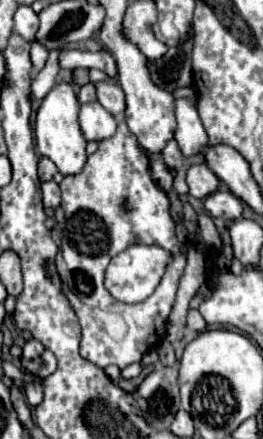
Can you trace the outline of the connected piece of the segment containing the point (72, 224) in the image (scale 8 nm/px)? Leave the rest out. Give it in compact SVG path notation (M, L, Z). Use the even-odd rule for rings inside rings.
M123 120L113 138L99 142L97 152L87 158L87 164L79 174L63 178L61 192L63 202L55 210L57 224L53 228L53 238L73 276L65 282L63 292L81 322L81 356L99 368L109 364L125 368L139 362L143 354L165 338L167 318L175 304L179 278L185 270L185 254L175 236L175 222L169 214L169 198L159 186L155 186L149 158ZM133 244L161 246L171 254L171 260L163 280L147 300L125 304L115 300L103 286L103 272L113 256Z

